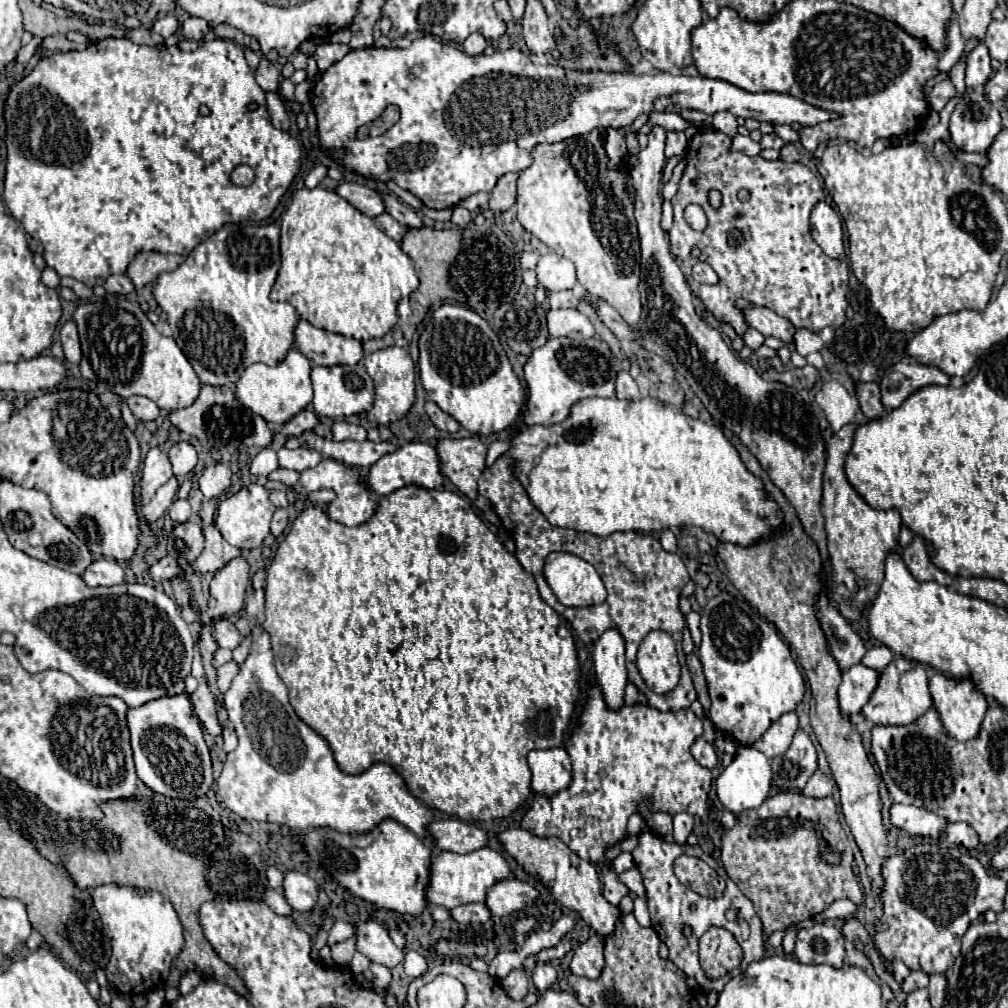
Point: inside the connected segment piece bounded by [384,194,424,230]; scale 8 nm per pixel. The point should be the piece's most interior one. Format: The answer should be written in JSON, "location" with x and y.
{"location":[398,210]}

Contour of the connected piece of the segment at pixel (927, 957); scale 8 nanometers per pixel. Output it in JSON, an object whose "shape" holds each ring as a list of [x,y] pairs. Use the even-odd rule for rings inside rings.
{"shape":[[[954,844],[928,846],[920,856],[920,864],[918,846],[894,854],[886,860],[884,878],[882,912],[888,930],[876,932],[876,946],[886,962],[902,960],[910,970],[946,972],[960,954],[960,938],[968,924],[986,910],[1004,910],[1006,882],[996,874],[988,874],[978,858]]]}

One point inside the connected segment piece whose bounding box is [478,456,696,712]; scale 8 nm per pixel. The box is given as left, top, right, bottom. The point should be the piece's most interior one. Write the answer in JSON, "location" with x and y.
{"location":[644,583]}

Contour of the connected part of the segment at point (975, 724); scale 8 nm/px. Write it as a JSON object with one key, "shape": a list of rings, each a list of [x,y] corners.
{"shape":[[[936,670],[930,678],[930,694],[934,700],[934,708],[940,712],[944,728],[952,738],[966,742],[978,734],[988,702],[986,696],[976,688],[976,682],[972,678],[950,678],[944,672]]]}

